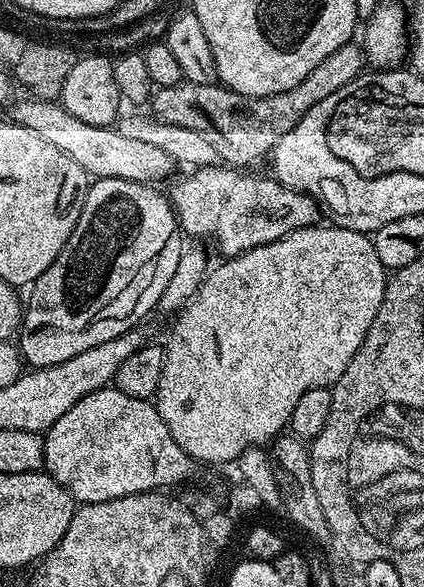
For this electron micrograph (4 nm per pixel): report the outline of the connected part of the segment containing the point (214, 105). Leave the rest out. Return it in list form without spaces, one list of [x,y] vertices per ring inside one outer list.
[[[350,41],[341,48],[337,48],[337,52],[333,52],[333,56],[325,56],[325,60],[321,60],[321,64],[317,64],[317,68],[313,68],[313,72],[309,72],[309,76],[305,76],[305,80],[301,80],[301,84],[293,84],[293,88],[289,88],[285,92],[250,98],[228,90],[222,84],[210,86],[209,84],[193,84],[184,80],[172,86],[158,87],[149,99],[149,110],[154,117],[165,120],[165,124],[177,124],[177,128],[193,128],[193,132],[201,132],[201,136],[205,136],[205,140],[209,140],[209,144],[213,144],[220,163],[231,168],[251,168],[254,162],[259,162],[262,158],[264,161],[270,155],[277,140],[281,140],[281,136],[285,136],[285,132],[289,132],[289,128],[293,128],[297,124],[297,120],[301,120],[301,116],[305,116],[305,112],[309,112],[309,108],[313,108],[313,104],[321,104],[321,100],[325,100],[325,96],[333,96],[333,92],[337,92],[337,88],[345,88],[345,84],[349,84],[353,79],[359,77],[364,70],[365,55],[362,45]]]

